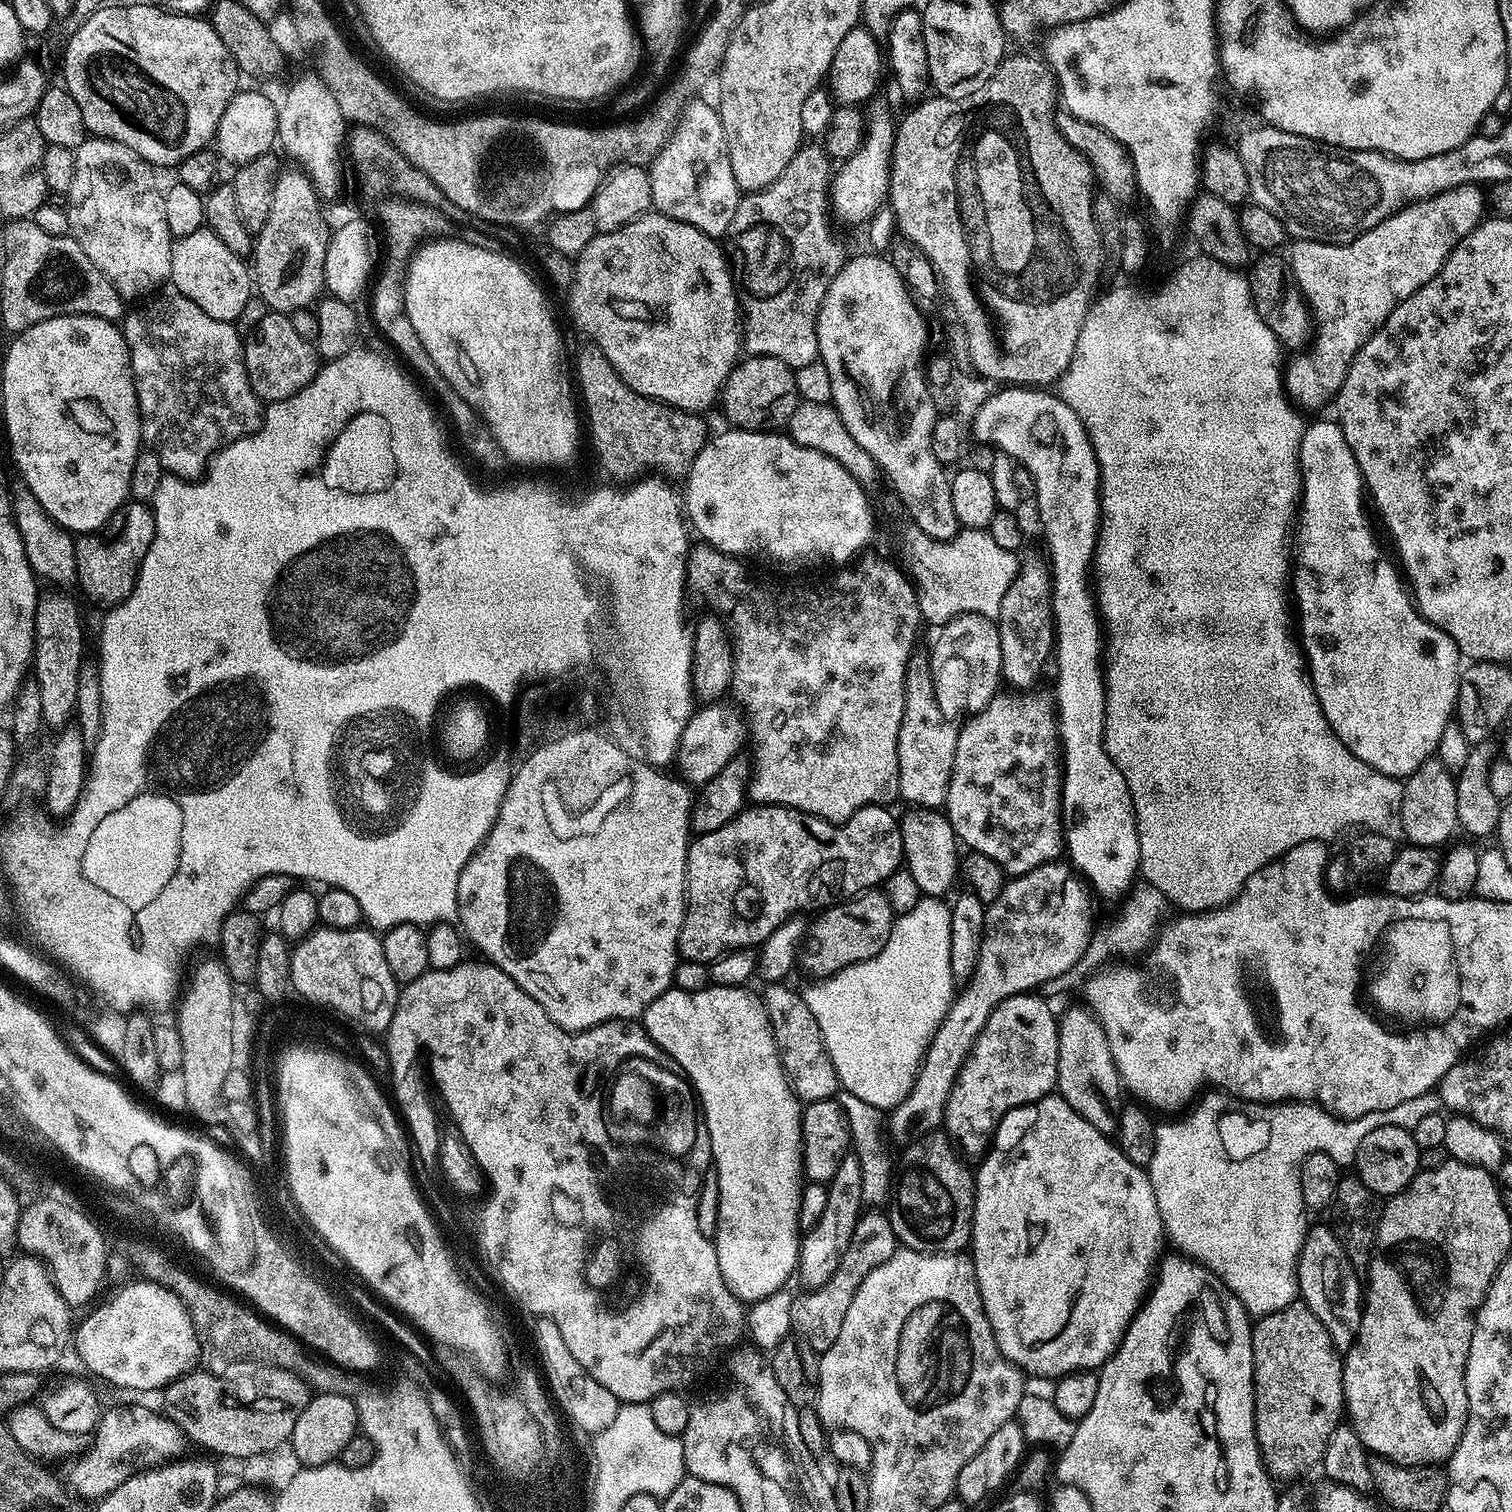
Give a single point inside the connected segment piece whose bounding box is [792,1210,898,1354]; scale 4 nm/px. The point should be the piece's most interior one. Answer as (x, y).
(817, 1313)

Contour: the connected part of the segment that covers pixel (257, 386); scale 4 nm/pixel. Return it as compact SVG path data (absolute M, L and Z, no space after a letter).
M269 311L258 322L258 326L247 333L242 344L246 378L254 394L262 402L271 402L290 398L302 390L316 376L318 371L318 353L313 341L308 340L292 325L291 315Z

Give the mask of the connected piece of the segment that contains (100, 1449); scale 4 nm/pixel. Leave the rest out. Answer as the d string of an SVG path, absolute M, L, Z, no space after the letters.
M140 1404L105 1407L90 1443L71 1461L73 1464L66 1479L67 1487L77 1497L85 1496L91 1502L99 1502L137 1472L179 1457L180 1447L186 1444L185 1437L172 1420L156 1412Z

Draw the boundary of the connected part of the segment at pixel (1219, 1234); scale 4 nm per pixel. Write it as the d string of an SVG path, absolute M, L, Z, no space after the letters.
M1223 1090L1205 1091L1195 1101L1194 1107L1191 1109L1193 1112L1189 1116L1184 1116L1181 1120L1172 1120L1169 1124L1157 1123L1155 1125L1156 1141L1154 1142L1154 1154L1146 1165L1146 1171L1148 1173L1148 1180L1152 1183L1154 1198L1158 1202L1158 1210L1164 1223L1165 1233L1168 1238L1171 1237L1173 1242L1180 1247L1177 1249L1183 1255L1197 1260L1205 1268L1210 1269L1239 1298L1242 1306L1248 1311L1249 1317L1259 1318L1269 1316L1283 1308L1293 1307L1294 1301L1298 1296L1296 1263L1300 1257L1304 1235L1308 1233L1310 1227L1310 1220L1304 1217L1306 1215L1304 1199L1298 1190L1301 1162L1310 1154L1321 1152L1330 1158L1334 1158L1334 1162L1338 1165L1355 1165L1358 1146L1362 1146L1362 1138L1366 1138L1366 1134L1370 1134L1370 1130L1378 1130L1378 1126L1386 1126L1387 1124L1393 1124L1399 1128L1410 1130L1414 1126L1418 1126L1418 1122L1421 1118L1426 1118L1426 1114L1440 1112L1441 1108L1439 1091L1433 1090L1422 1094L1418 1098L1410 1098L1410 1102L1402 1102L1402 1106L1394 1106L1385 1112L1371 1112L1362 1118L1341 1120L1339 1116L1333 1116L1332 1113L1320 1107L1320 1105L1311 1102L1257 1102L1255 1100L1241 1100L1235 1096L1229 1096Z

